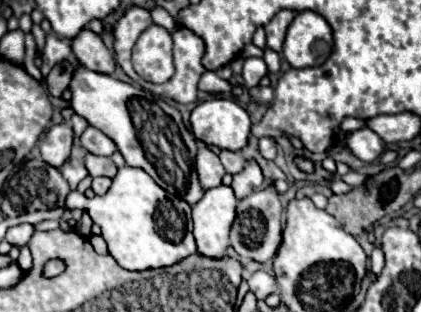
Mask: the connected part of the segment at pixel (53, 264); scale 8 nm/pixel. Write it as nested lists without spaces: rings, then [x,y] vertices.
[[[56,258],[56,260],[46,262],[46,266],[44,266],[44,270],[42,270],[42,276],[44,276],[44,278],[54,278],[54,276],[60,276],[64,270],[66,270],[66,264]]]

